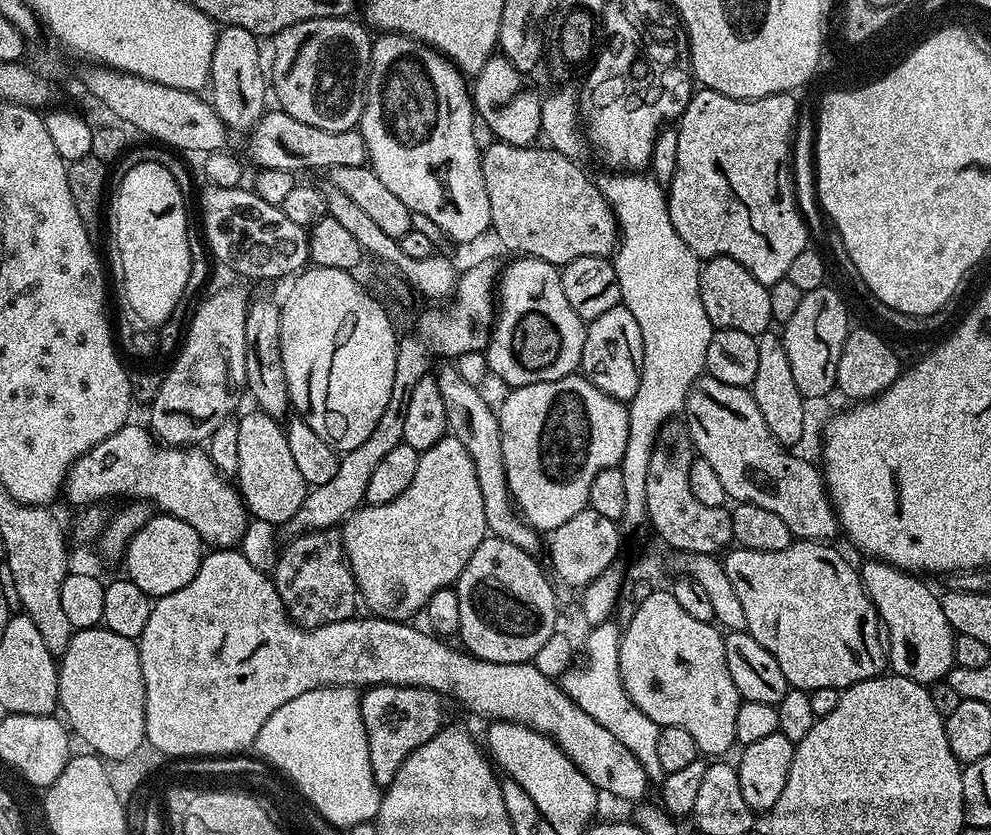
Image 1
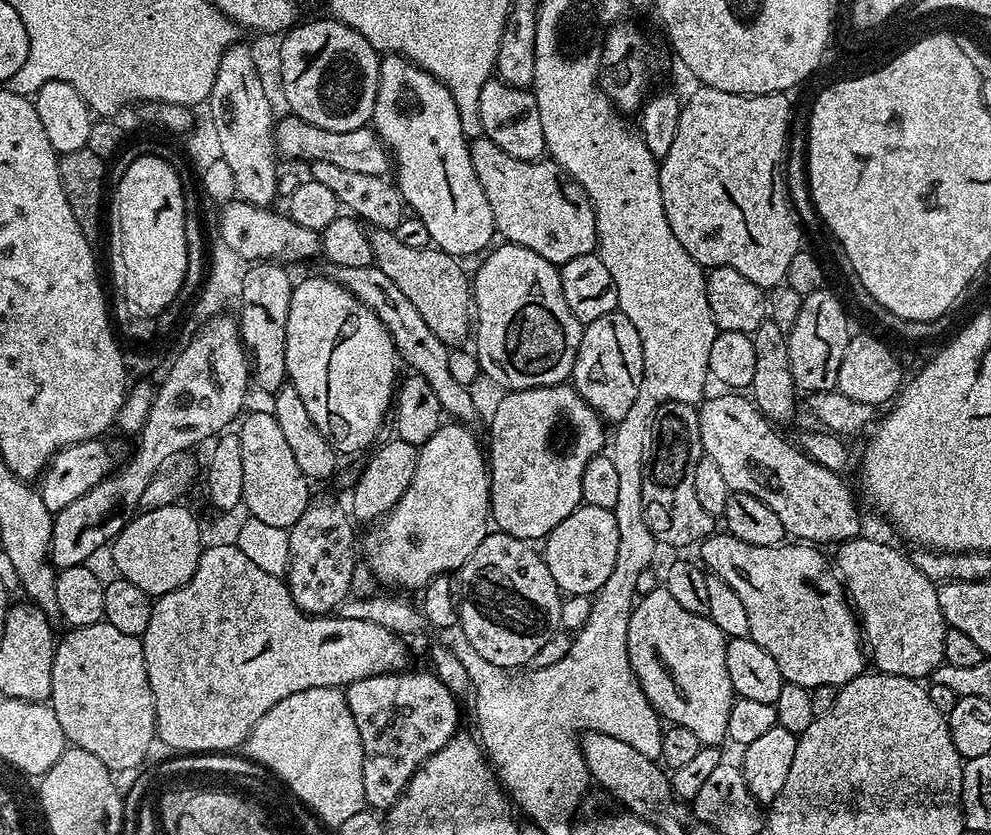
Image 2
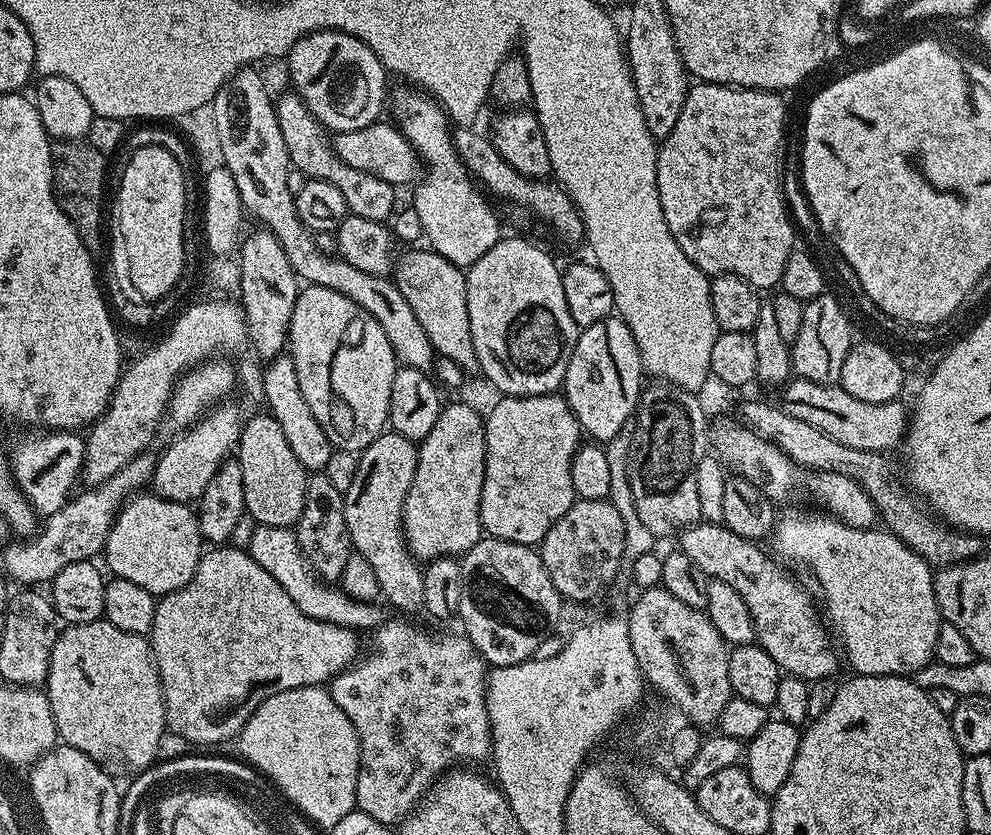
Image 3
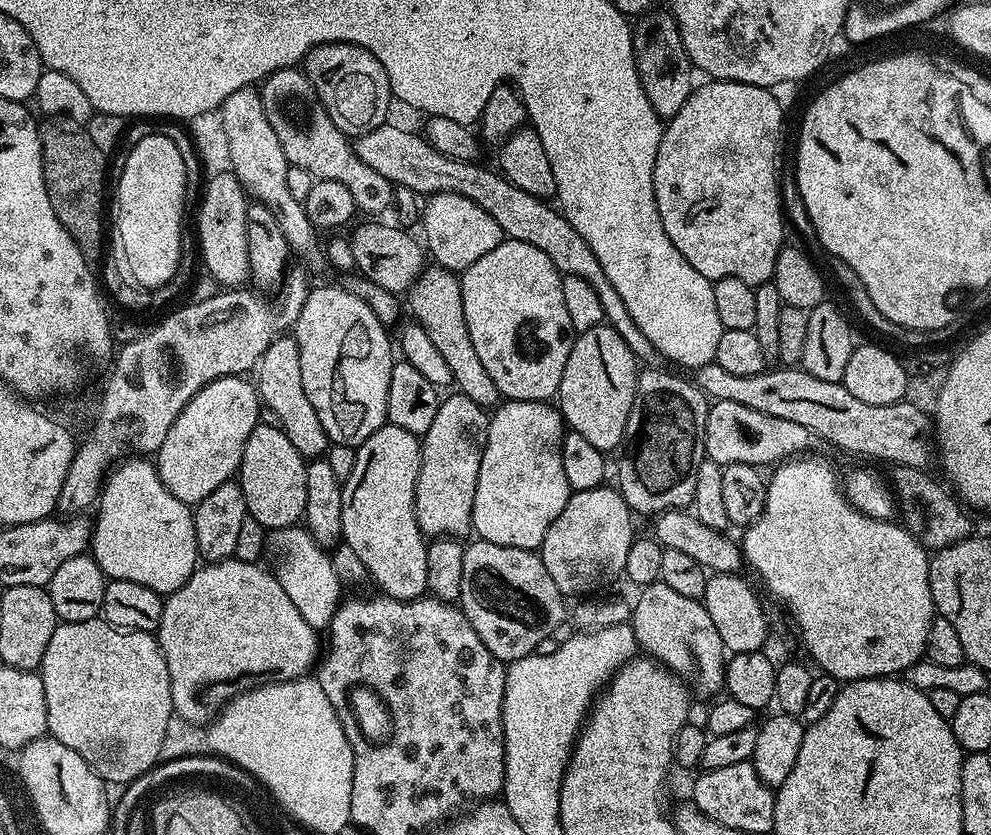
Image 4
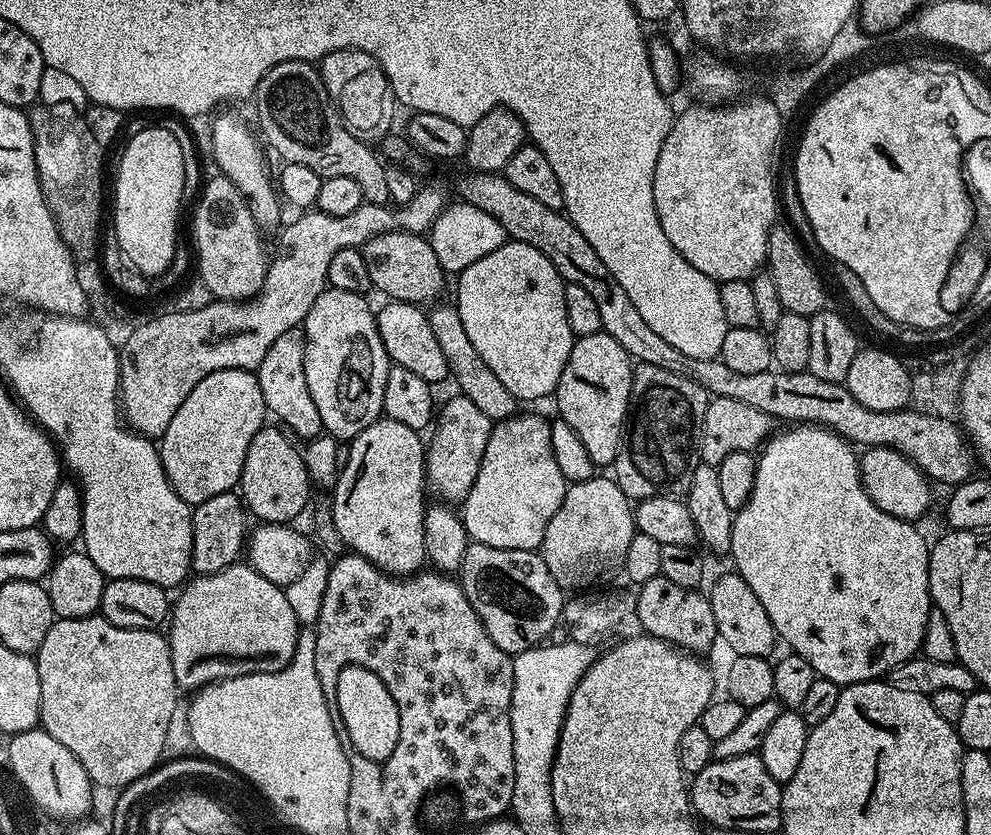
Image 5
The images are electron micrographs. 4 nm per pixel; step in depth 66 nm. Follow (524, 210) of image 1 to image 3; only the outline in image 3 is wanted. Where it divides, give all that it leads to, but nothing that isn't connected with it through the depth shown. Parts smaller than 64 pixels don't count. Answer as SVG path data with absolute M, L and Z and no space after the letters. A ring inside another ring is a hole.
M460 126L452 134L452 144L456 148L458 158L467 168L469 176L479 181L489 193L492 191L494 195L501 196L502 199L509 200L510 203L517 204L528 212L533 212L542 223L552 227L552 232L558 239L579 241L584 234L584 223L580 217L580 211L559 183L548 184L549 182L544 180L532 180L528 176L518 174L518 170L514 170L500 157L491 139L485 133L483 136L474 127Z

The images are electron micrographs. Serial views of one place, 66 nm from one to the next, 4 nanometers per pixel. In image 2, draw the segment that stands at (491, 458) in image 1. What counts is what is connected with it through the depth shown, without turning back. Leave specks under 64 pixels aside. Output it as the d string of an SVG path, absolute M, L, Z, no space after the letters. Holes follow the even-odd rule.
M375 263L357 268L332 266L327 269L326 275L335 284L341 284L354 298L358 298L358 302L362 302L362 306L369 308L378 318L378 322L386 326L386 330L392 335L397 357L403 363L405 360L412 367L409 369L415 375L426 378L426 382L430 382L430 387L438 397L438 402L444 407L445 413L450 416L452 414L451 417L461 423L470 424L477 419L468 389L450 375L449 345L440 341L434 334L434 330L426 326L426 321L423 320L422 314L418 314L410 298L406 298L406 294L402 294L402 290L398 290L398 286L394 286L394 282L390 282L390 278L386 278L386 274L382 274L382 270L377 268Z

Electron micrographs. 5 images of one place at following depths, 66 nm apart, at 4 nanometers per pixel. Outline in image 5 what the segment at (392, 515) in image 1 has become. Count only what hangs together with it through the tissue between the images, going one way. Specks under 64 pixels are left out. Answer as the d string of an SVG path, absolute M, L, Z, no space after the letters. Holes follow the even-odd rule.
M453 394L441 408L439 405L431 429L432 441L429 439L426 444L426 484L441 496L441 501L456 506L468 497L474 478L478 478L482 454L486 454L486 442L490 442L493 423L465 396Z

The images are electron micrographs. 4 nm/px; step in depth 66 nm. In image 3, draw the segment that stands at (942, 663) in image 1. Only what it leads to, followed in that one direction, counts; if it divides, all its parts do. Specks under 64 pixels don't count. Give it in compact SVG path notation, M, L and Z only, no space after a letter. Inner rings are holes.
M831 514L820 515L824 516L781 515L772 529L771 551L781 561L808 564L824 595L825 615L832 619L831 629L838 639L843 659L845 656L852 667L851 671L862 676L911 677L933 663L934 642L938 640L942 617L934 594L934 572L930 565L914 554L914 550L910 550L910 546L903 544L893 532L876 526L851 528Z

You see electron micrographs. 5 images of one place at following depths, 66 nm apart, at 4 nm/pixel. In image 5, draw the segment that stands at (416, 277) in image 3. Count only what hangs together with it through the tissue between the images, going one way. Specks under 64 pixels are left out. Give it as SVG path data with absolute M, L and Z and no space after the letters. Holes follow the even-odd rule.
M437 303L428 312L428 321L434 330L434 339L438 341L438 347L441 348L442 355L446 357L448 375L453 381L456 379L456 384L460 387L457 388L459 395L470 398L470 402L474 402L474 406L478 406L478 410L482 410L482 414L486 414L486 418L490 418L494 422L508 420L511 416L517 415L516 396L510 394L510 390L506 390L506 386L502 386L502 381L494 375L494 370L490 370L490 366L486 366L486 362L482 362L478 350L474 350L469 336L466 335L466 329L462 327L462 318L458 318L455 303L444 303Z

